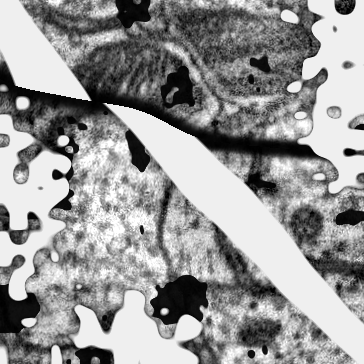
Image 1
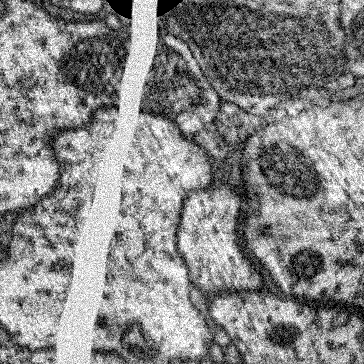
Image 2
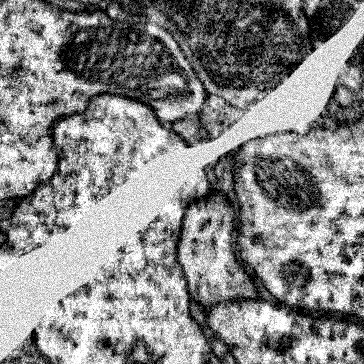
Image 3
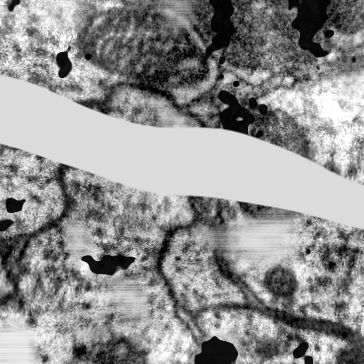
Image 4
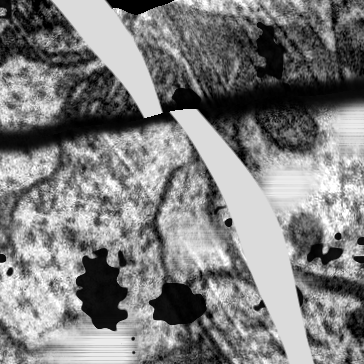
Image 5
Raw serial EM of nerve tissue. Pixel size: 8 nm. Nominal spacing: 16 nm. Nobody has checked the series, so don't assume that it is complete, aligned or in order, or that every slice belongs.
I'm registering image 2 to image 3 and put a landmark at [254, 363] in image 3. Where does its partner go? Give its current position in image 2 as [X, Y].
[259, 356]

